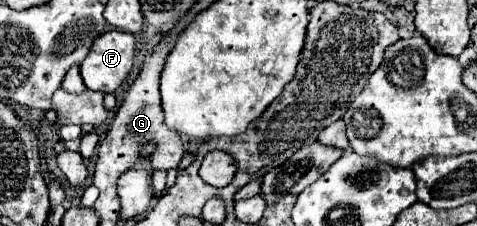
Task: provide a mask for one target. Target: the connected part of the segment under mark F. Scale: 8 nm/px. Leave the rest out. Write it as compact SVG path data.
M112 30L94 40L88 58L80 64L80 74L88 90L104 94L116 92L132 70L136 56L136 36Z

